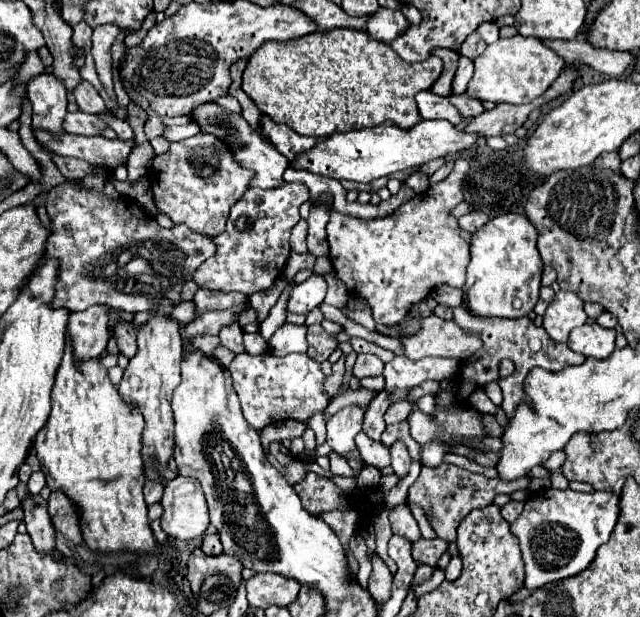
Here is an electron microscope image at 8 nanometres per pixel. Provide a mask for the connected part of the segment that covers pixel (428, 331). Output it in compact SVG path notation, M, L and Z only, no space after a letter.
M435 314L421 320L421 328L415 334L399 336L403 356L409 360L421 360L425 356L445 356L465 360L481 348L477 336L467 336L455 322L437 318Z

